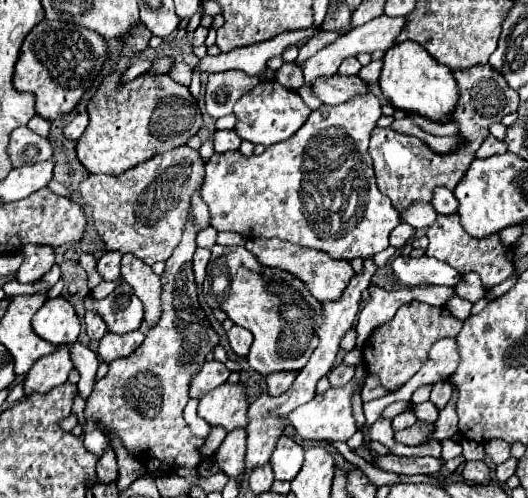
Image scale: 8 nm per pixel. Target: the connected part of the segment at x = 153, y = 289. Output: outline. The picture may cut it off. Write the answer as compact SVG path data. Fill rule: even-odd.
M123 256L121 260L121 274L123 280L133 288L135 296L143 302L145 318L143 326L153 328L161 318L161 280L153 274L151 266L141 264L135 256Z

